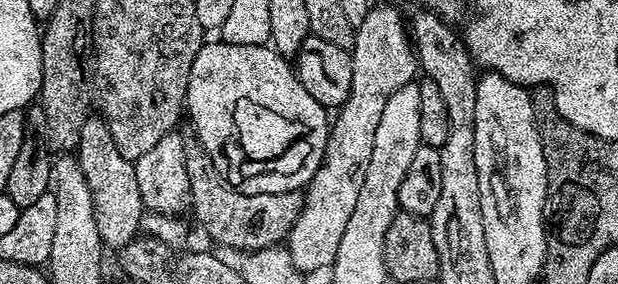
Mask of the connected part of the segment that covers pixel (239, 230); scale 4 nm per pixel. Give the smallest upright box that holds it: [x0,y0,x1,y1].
[184,135,303,250]

